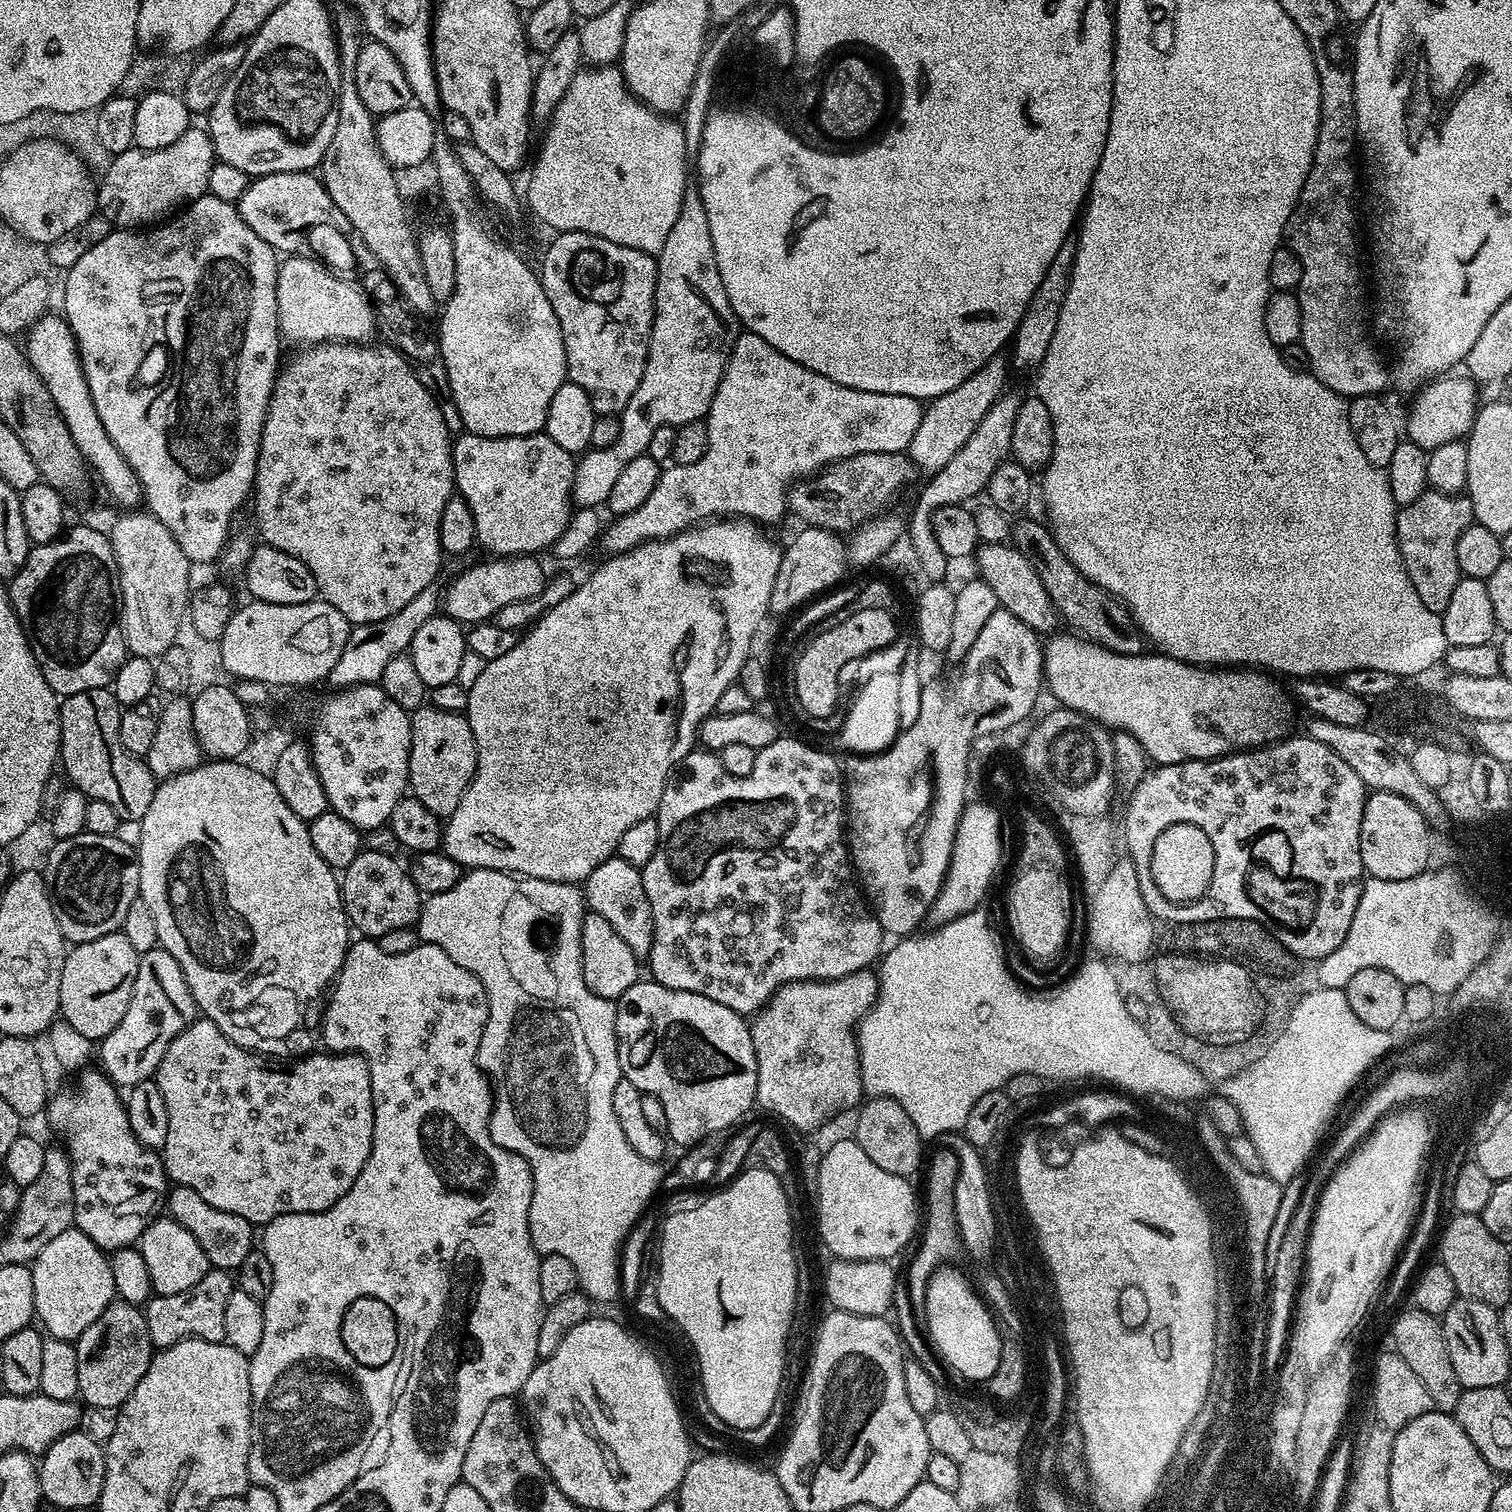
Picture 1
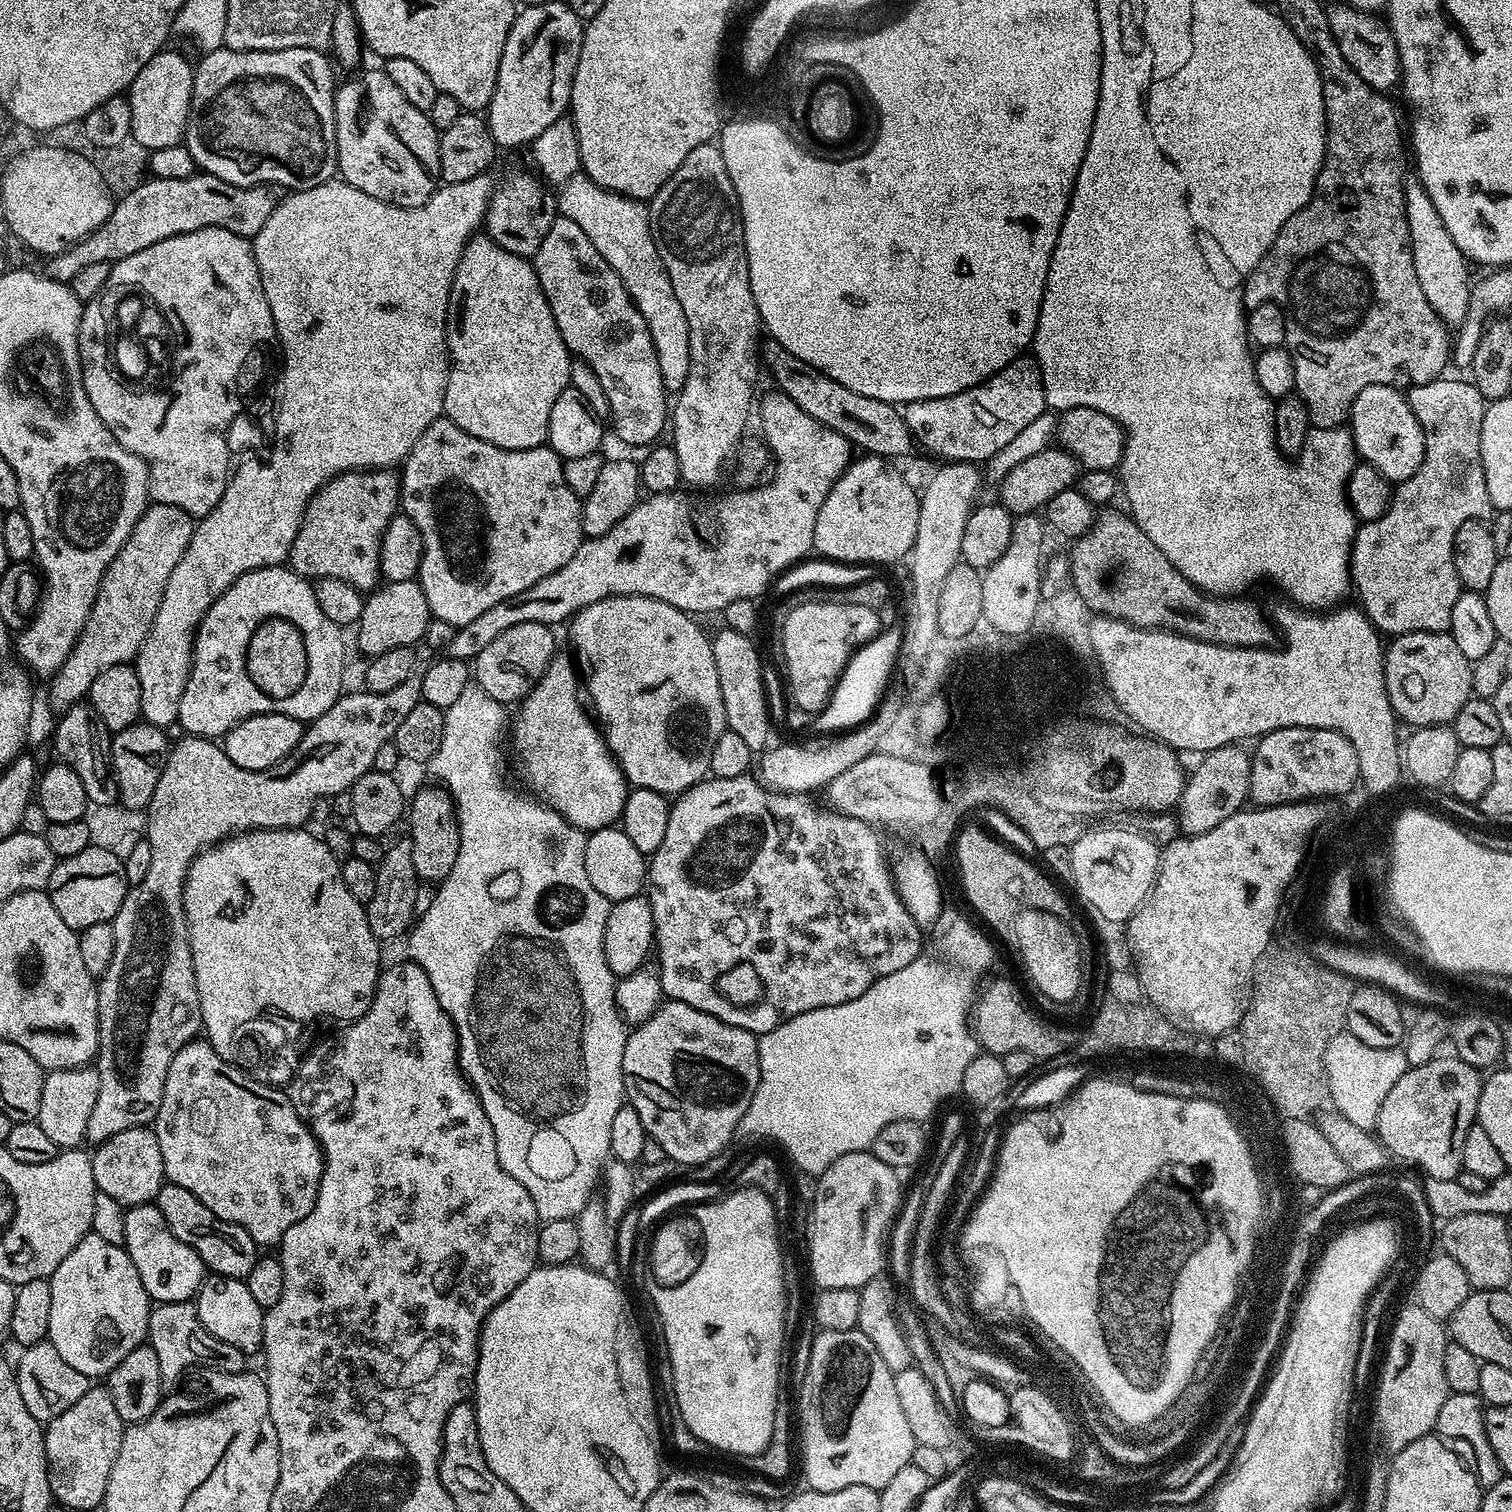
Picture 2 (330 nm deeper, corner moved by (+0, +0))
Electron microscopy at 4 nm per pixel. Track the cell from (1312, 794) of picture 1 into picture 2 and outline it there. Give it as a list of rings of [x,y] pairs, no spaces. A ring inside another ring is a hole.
[[[1279,728],[1259,737],[1260,744],[1251,757],[1252,776],[1249,782],[1250,800],[1256,806],[1291,804],[1311,798],[1340,798],[1343,792],[1357,787],[1360,779],[1358,754],[1342,733],[1321,728]]]

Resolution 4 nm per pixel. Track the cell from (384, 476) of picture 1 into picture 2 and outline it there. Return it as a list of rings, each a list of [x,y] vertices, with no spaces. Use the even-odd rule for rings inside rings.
[[[365,470],[363,472],[343,472],[321,486],[306,506],[302,526],[294,538],[287,563],[293,572],[305,578],[342,578],[350,586],[368,594],[381,583],[380,543],[390,517],[397,515],[400,508],[400,478],[392,470]]]

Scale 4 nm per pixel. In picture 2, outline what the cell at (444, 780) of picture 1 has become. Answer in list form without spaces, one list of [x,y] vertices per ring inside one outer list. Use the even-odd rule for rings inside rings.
[[[439,786],[424,788],[416,797],[411,797],[406,808],[406,824],[412,842],[414,870],[417,881],[433,886],[439,885],[454,870],[460,849],[460,827],[456,821],[456,806],[451,796]]]

